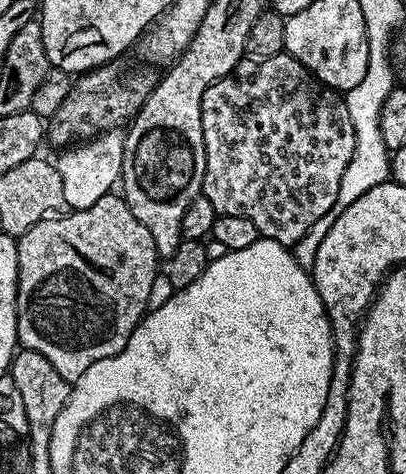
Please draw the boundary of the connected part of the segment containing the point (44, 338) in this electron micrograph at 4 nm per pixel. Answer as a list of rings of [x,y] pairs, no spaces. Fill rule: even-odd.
[[[110,194],[99,198],[99,202],[95,202],[95,206],[70,210],[64,216],[52,216],[49,220],[31,226],[31,230],[27,230],[16,241],[17,338],[20,347],[22,349],[30,348],[43,354],[43,358],[47,358],[47,362],[51,362],[51,366],[55,366],[55,370],[59,370],[63,379],[70,382],[79,379],[83,370],[87,370],[87,366],[91,366],[95,362],[103,362],[103,358],[111,358],[125,349],[131,334],[136,330],[141,319],[150,311],[149,299],[153,296],[153,283],[156,282],[157,276],[159,280],[159,257],[155,250],[155,238],[151,238],[151,230],[147,230],[147,226],[143,226],[143,222],[139,222],[139,218],[135,218],[135,214],[131,214],[125,199],[116,195]]]

